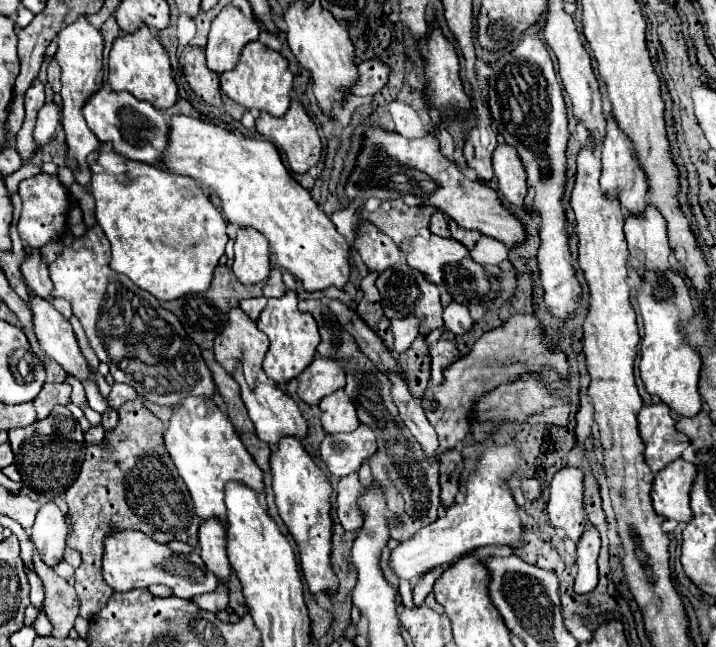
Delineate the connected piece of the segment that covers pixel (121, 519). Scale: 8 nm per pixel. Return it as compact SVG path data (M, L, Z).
M140 398L124 402L118 408L116 428L106 432L100 444L86 446L80 476L64 494L70 508L68 546L82 554L82 564L74 574L74 588L80 598L80 616L86 620L92 620L112 596L112 588L104 586L104 580L100 578L102 548L108 526L140 530L156 542L178 538L186 540L192 548L198 544L200 518L196 518L188 488L164 446L164 430L166 426L142 404Z

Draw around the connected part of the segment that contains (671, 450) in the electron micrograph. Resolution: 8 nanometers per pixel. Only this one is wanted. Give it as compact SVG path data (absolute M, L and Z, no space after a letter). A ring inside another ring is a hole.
M664 402L656 406L650 404L640 410L638 430L644 442L644 462L654 474L678 460L690 446L688 438L676 430L676 418Z

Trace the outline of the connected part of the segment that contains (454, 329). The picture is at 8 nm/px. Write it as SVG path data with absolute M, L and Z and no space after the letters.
M450 302L450 306L444 308L444 326L452 334L466 334L472 328L472 318L470 318L468 306Z

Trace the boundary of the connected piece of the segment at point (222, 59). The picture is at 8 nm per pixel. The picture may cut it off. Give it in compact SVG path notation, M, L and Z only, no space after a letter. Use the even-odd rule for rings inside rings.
M228 4L212 22L208 44L206 44L206 58L208 68L216 74L232 70L238 60L242 48L258 40L260 28L252 18L246 18L238 8Z

